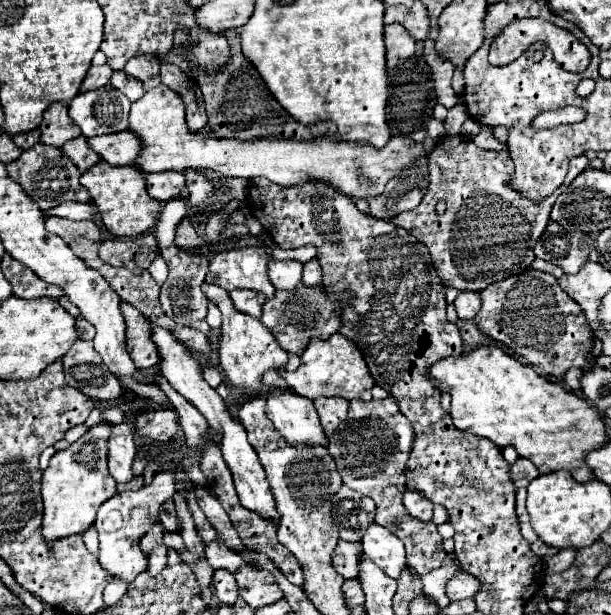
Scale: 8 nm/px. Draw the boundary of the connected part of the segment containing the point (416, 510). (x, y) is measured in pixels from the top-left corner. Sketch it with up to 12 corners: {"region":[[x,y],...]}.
{"region":[[407,490],[403,504],[421,522],[433,520],[433,504]]}

